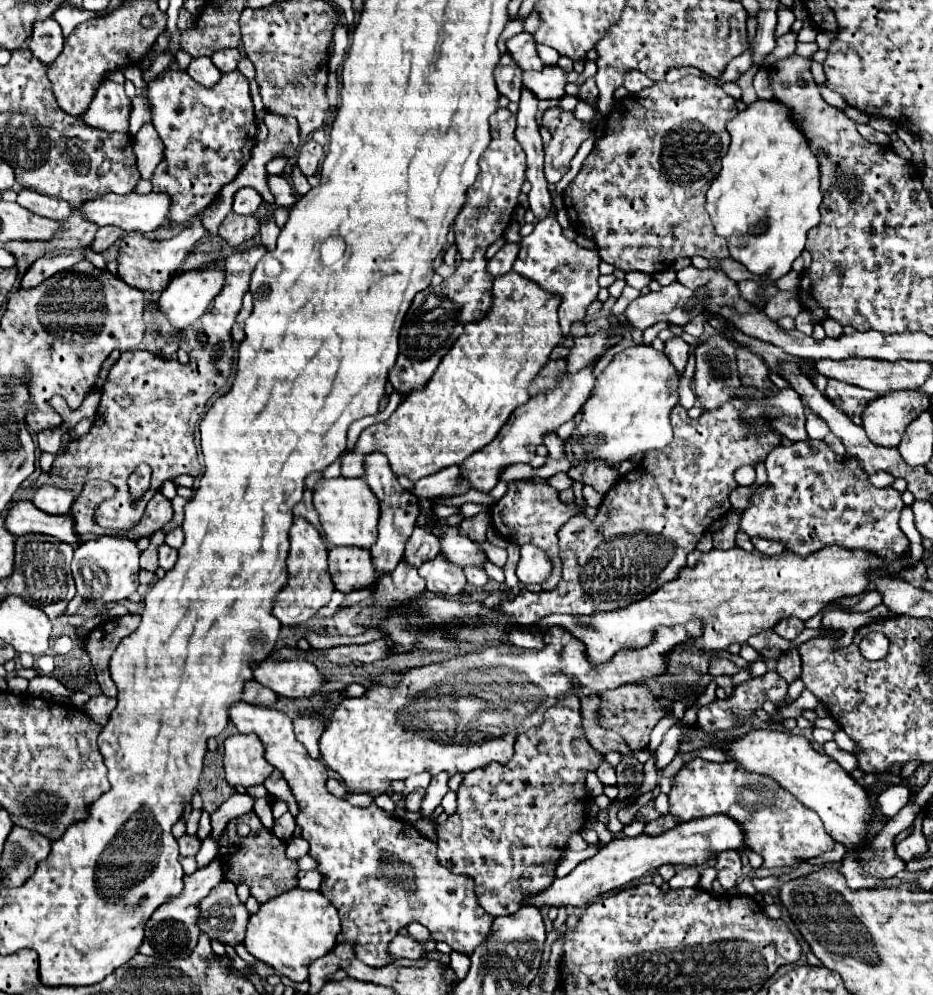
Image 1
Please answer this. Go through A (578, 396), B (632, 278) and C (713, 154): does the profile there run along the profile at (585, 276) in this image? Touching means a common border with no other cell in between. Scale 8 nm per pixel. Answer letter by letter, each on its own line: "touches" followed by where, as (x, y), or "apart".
A: apart
B: apart
C: touches (598, 252)

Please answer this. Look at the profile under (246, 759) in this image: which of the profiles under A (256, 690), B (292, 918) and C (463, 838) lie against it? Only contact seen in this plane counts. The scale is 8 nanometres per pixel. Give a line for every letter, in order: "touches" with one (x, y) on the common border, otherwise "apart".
A: apart
B: apart
C: apart

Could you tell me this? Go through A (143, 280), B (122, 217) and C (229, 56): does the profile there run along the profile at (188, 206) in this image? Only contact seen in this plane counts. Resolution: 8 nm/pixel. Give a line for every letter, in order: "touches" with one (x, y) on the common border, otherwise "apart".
A: touches (190, 220)
B: touches (169, 205)
C: touches (229, 71)

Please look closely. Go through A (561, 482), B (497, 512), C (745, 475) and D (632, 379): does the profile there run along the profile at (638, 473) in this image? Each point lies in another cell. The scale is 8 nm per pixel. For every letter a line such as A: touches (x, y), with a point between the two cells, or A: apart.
A: apart
B: touches (558, 552)
C: touches (739, 467)
D: touches (672, 434)

